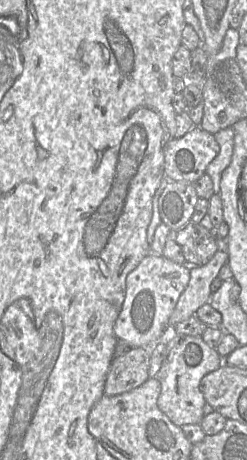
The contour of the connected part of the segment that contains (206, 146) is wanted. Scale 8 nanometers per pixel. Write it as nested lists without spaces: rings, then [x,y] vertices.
[[[194,126],[181,138],[172,139],[165,148],[164,176],[169,181],[194,183],[219,153],[214,134]]]

